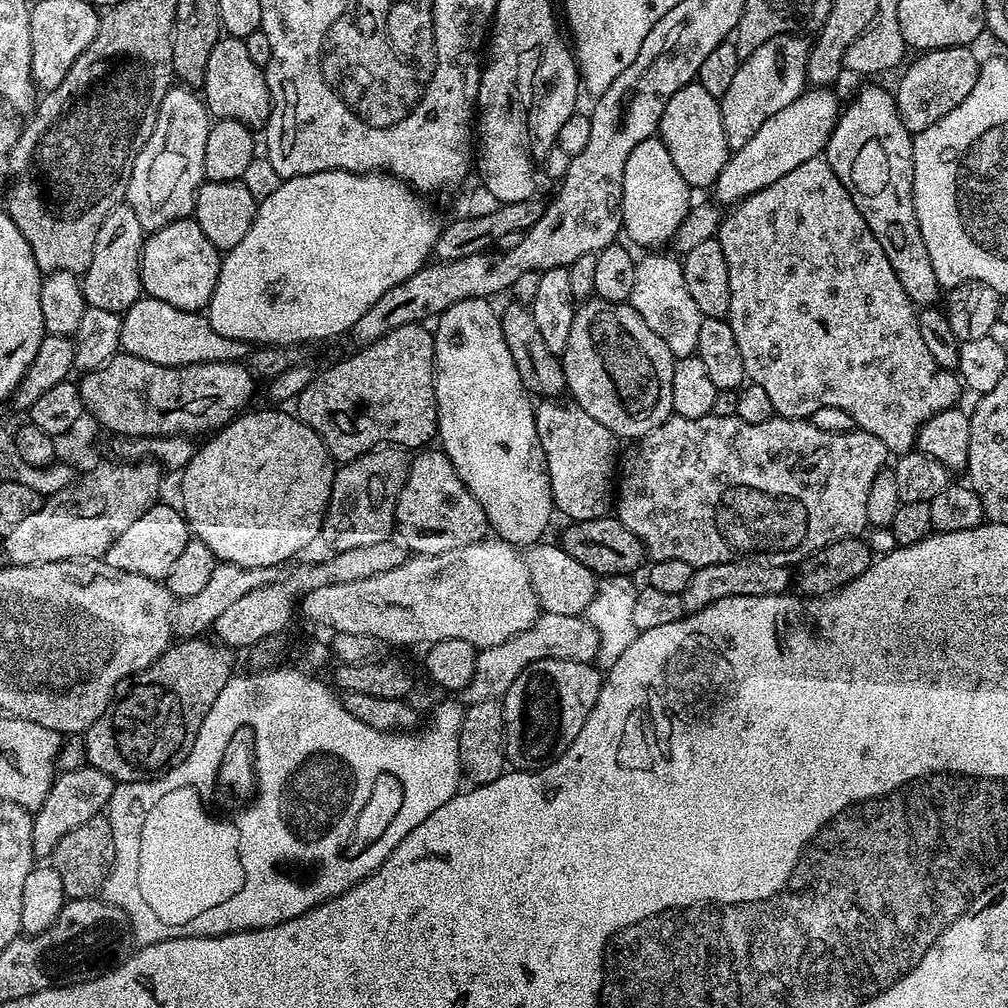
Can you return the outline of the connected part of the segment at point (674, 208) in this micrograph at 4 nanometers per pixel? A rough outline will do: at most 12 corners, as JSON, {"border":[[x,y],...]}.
{"border":[[638,142],[622,178],[623,235],[671,245],[694,203],[670,150]]}

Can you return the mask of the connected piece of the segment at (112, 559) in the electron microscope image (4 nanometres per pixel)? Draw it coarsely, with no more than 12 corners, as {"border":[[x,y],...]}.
{"border":[[157,502],[106,550],[114,570],[161,582],[190,539]]}

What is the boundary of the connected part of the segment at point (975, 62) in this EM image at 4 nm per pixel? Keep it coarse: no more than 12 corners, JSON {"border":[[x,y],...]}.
{"border":[[968,46],[924,50],[899,73],[902,126],[915,134],[974,90]]}

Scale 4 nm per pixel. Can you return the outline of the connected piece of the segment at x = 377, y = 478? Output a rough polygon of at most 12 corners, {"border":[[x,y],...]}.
{"border":[[381,446],[336,468],[333,553],[393,535],[410,456]]}

